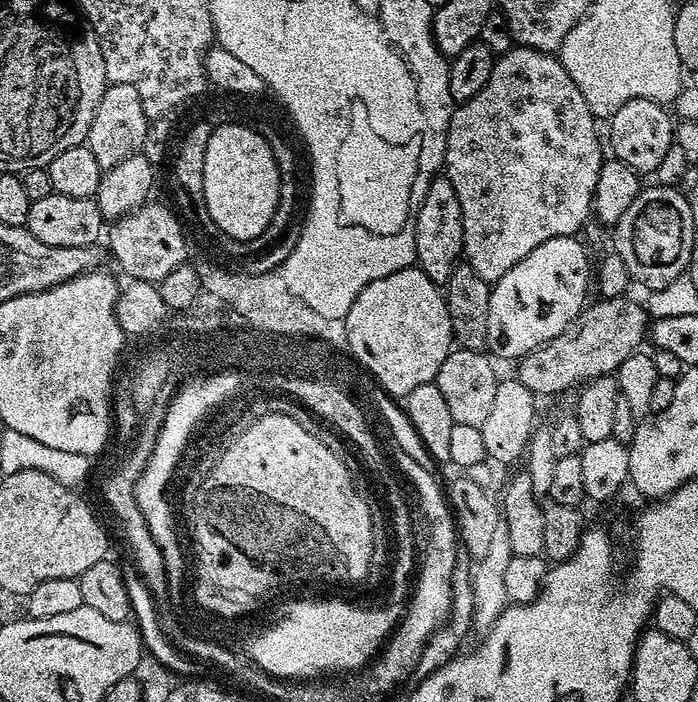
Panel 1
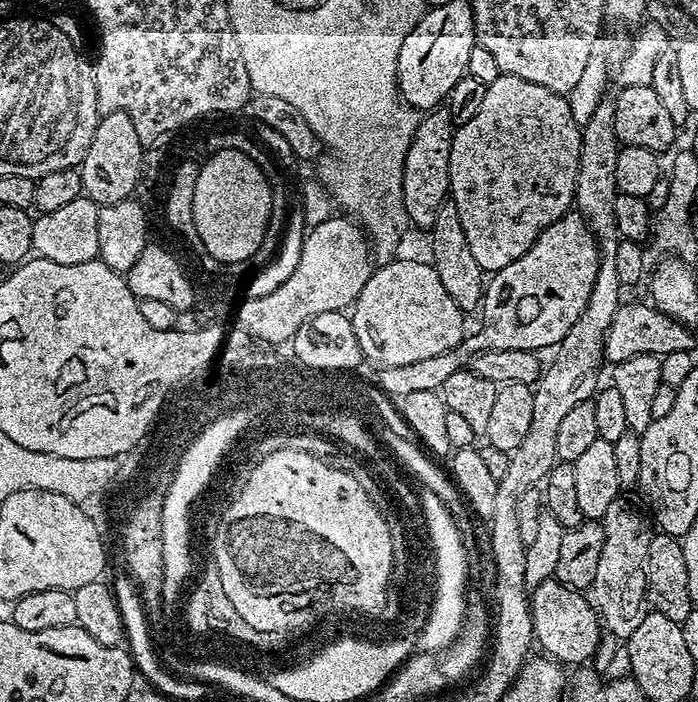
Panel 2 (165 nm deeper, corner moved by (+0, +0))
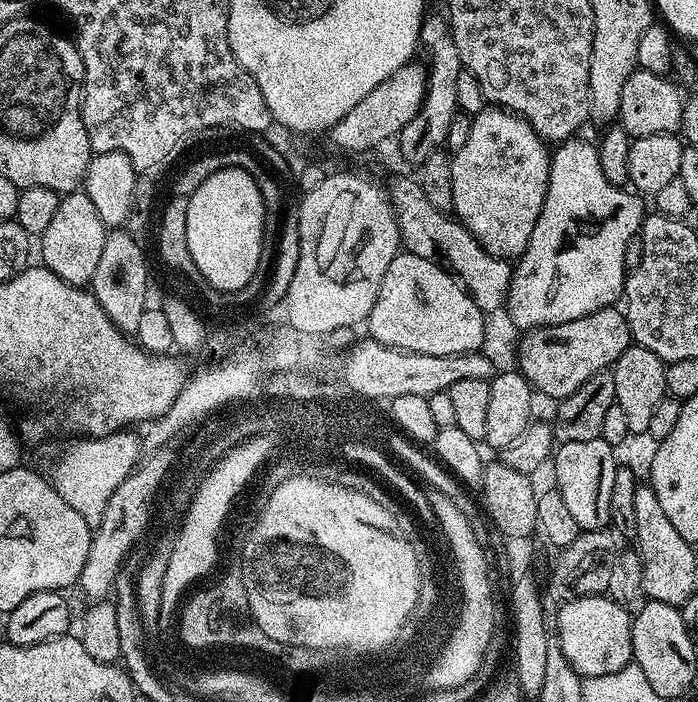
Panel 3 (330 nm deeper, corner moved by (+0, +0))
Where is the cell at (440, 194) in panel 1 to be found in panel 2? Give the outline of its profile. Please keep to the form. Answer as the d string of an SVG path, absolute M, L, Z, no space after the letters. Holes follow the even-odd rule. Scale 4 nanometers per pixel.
M440 106L421 119L418 130L406 152L402 174L402 202L413 225L424 230L431 229L438 212L450 200L450 146L454 125L447 107Z

